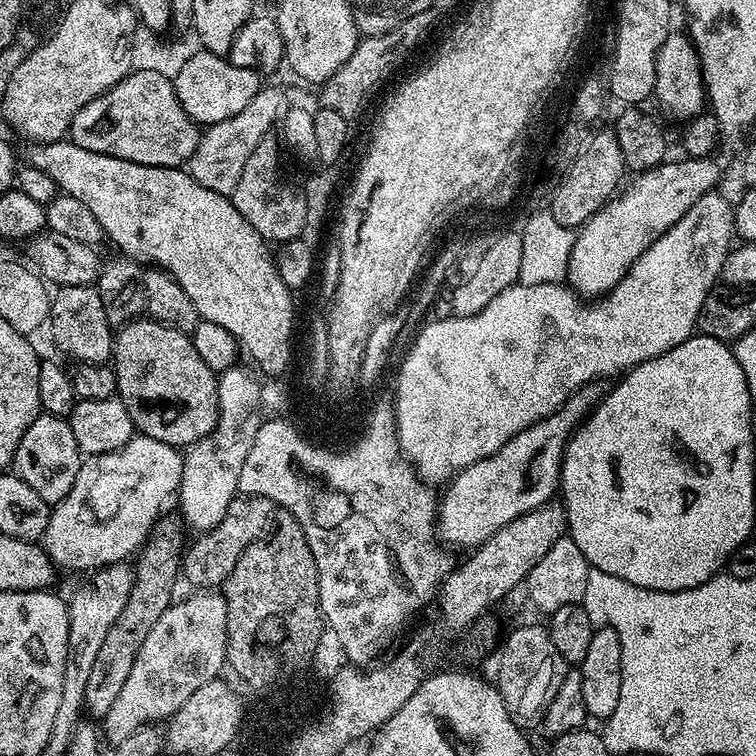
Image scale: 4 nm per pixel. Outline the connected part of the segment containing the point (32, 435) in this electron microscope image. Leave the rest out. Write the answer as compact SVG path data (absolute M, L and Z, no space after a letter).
M41 414L30 422L30 430L22 434L22 442L18 442L18 450L14 454L10 468L30 490L38 493L38 498L49 506L54 506L70 494L70 486L74 486L74 478L78 478L82 453L78 441L74 438L74 430L63 416Z

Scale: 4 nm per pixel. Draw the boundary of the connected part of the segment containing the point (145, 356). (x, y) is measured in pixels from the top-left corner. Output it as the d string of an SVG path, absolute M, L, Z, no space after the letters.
M151 318L129 321L117 331L113 339L112 368L116 377L117 397L126 406L133 427L139 433L157 438L168 445L186 448L213 432L217 418L220 417L218 376L202 360L187 333Z

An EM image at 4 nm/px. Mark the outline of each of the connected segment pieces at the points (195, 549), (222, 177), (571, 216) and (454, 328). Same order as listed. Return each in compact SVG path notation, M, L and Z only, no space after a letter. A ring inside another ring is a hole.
M266 496L233 499L222 520L208 532L197 535L193 544L191 541L187 545L182 557L183 579L188 579L192 584L201 584L204 590L223 585L234 570L242 550L246 550L248 543L271 525L273 515L274 505Z
M264 86L258 94L254 94L254 102L250 102L246 110L234 114L234 118L226 118L226 122L207 125L201 131L194 154L188 159L188 173L202 186L206 186L206 190L231 197L242 178L242 166L246 166L246 158L250 158L250 154L254 154L256 147L271 133L268 131L271 130L272 123L277 123L283 100L284 96L278 89Z
M615 132L595 138L594 142L590 143L590 148L580 156L580 160L577 159L575 162L568 173L568 179L564 180L560 185L560 191L556 193L556 201L550 204L550 211L556 221L573 230L579 229L581 224L586 223L595 212L617 195L621 187L620 179L623 178L626 167Z
M713 190L707 192L702 198L698 198L698 202L694 202L694 206L690 206L690 210L686 210L686 214L682 218L678 218L678 222L674 222L674 226L670 226L670 230L666 230L666 234L658 237L635 260L632 269L622 278L622 282L618 282L618 286L614 286L608 295L599 297L595 302L585 302L563 283L524 286L517 282L512 287L502 290L502 294L498 294L498 298L494 298L494 302L490 302L490 306L486 306L486 310L478 310L478 314L474 314L470 318L453 316L449 320L425 323L420 331L415 333L415 339L407 349L409 352L405 354L404 361L400 364L400 373L396 376L396 400L394 399L396 442L408 463L415 468L416 475L429 486L437 486L436 484L440 483L443 485L445 481L462 469L470 467L476 460L485 460L487 456L493 456L507 440L514 438L514 434L526 430L534 422L557 412L568 401L569 396L579 388L591 385L599 376L613 375L612 377L615 377L617 374L623 374L628 369L635 368L637 364L669 352L674 346L678 346L693 335L696 319L702 310L702 302L706 302L706 294L712 288L717 287L718 281L721 279L720 270L734 240L733 205L730 200L728 204L727 198L719 196L718 193L719 191Z

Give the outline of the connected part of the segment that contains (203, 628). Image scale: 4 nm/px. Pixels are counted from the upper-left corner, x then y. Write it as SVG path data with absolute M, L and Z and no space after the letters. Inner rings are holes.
M208 590L200 594L204 596L177 599L162 618L154 622L134 658L134 666L130 666L122 691L114 698L114 706L110 706L102 718L102 736L107 743L109 740L109 745L125 741L139 728L155 725L158 720L167 721L198 686L206 686L206 682L217 679L225 671L228 656L226 602L223 595L214 593Z

